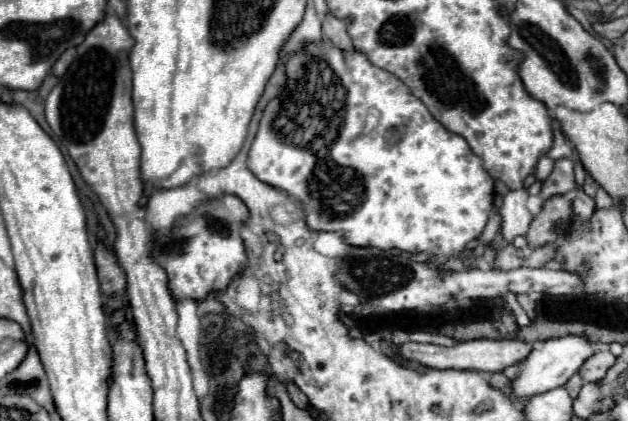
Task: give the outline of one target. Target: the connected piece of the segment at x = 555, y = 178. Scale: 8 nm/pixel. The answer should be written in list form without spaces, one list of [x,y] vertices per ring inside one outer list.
[[[557,159],[555,161],[555,169],[543,181],[541,195],[547,199],[547,197],[553,197],[553,195],[569,193],[573,189],[577,189],[575,173],[573,173],[573,159]]]

